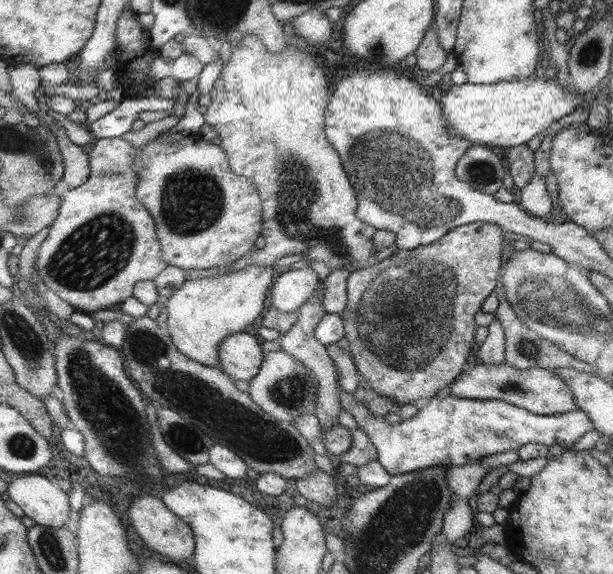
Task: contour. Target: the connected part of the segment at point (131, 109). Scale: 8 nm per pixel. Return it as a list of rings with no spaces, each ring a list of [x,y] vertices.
[[[156,95],[143,97],[133,97],[123,100],[118,106],[98,118],[90,124],[93,136],[99,139],[116,139],[132,131],[134,121],[138,119],[140,113],[144,111],[170,111],[174,107],[175,100],[159,98]]]

